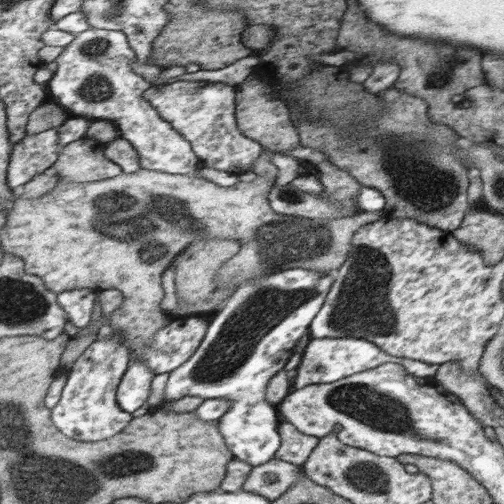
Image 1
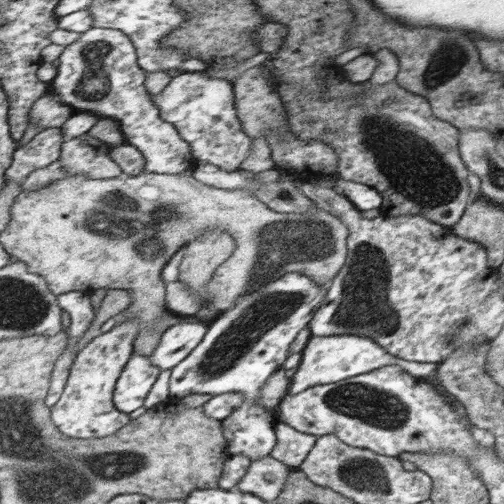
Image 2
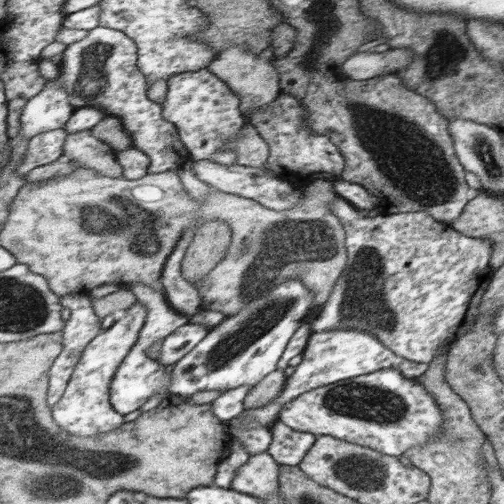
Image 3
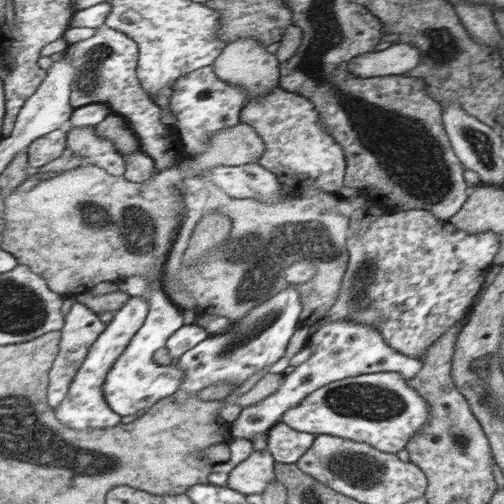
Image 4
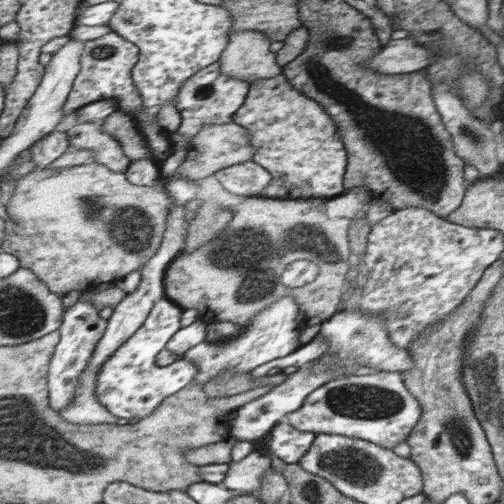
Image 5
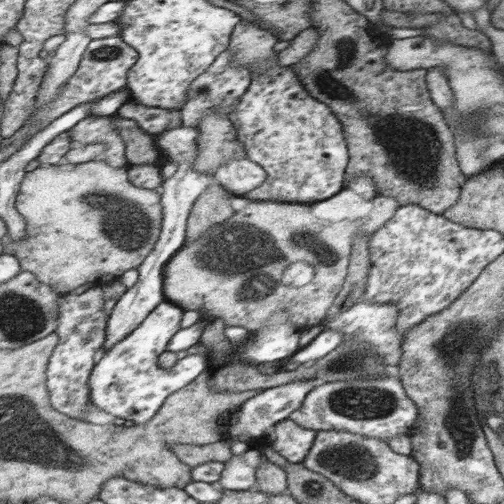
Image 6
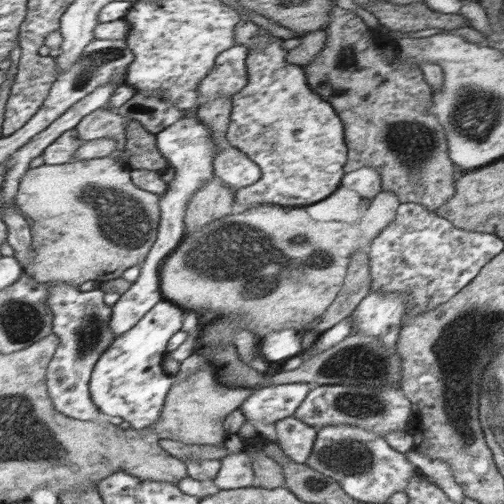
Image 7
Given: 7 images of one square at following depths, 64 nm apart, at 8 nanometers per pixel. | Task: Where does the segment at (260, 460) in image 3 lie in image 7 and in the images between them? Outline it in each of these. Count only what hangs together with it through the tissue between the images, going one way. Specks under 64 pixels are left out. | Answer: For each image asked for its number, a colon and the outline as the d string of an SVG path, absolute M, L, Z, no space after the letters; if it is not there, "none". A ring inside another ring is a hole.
4: M251 452L247 460L243 460L239 466L235 466L229 474L227 486L241 494L263 494L265 488L275 480L275 460L271 452Z
5: M253 450L249 456L245 456L239 462L229 462L229 470L221 482L223 488L239 494L249 494L251 490L261 488L261 474L271 468L271 458L261 456L257 450Z
6: M247 450L245 454L231 456L223 464L225 464L225 468L215 486L219 490L227 490L227 492L249 490L249 486L253 486L257 482L257 476L253 476L253 472L261 464L261 456L257 450Z
7: M237 452L237 454L227 454L225 458L219 460L221 468L215 476L215 484L225 490L235 490L235 488L249 488L257 480L253 476L253 464L247 452Z

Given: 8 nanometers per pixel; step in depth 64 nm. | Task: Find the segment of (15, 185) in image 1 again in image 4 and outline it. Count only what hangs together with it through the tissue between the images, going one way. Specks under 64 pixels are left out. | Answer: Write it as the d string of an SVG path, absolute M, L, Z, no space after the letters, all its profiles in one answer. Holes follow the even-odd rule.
M59 128L33 140L31 146L27 146L27 164L29 168L41 168L45 164L51 164L51 160L57 160L67 150L67 134Z

